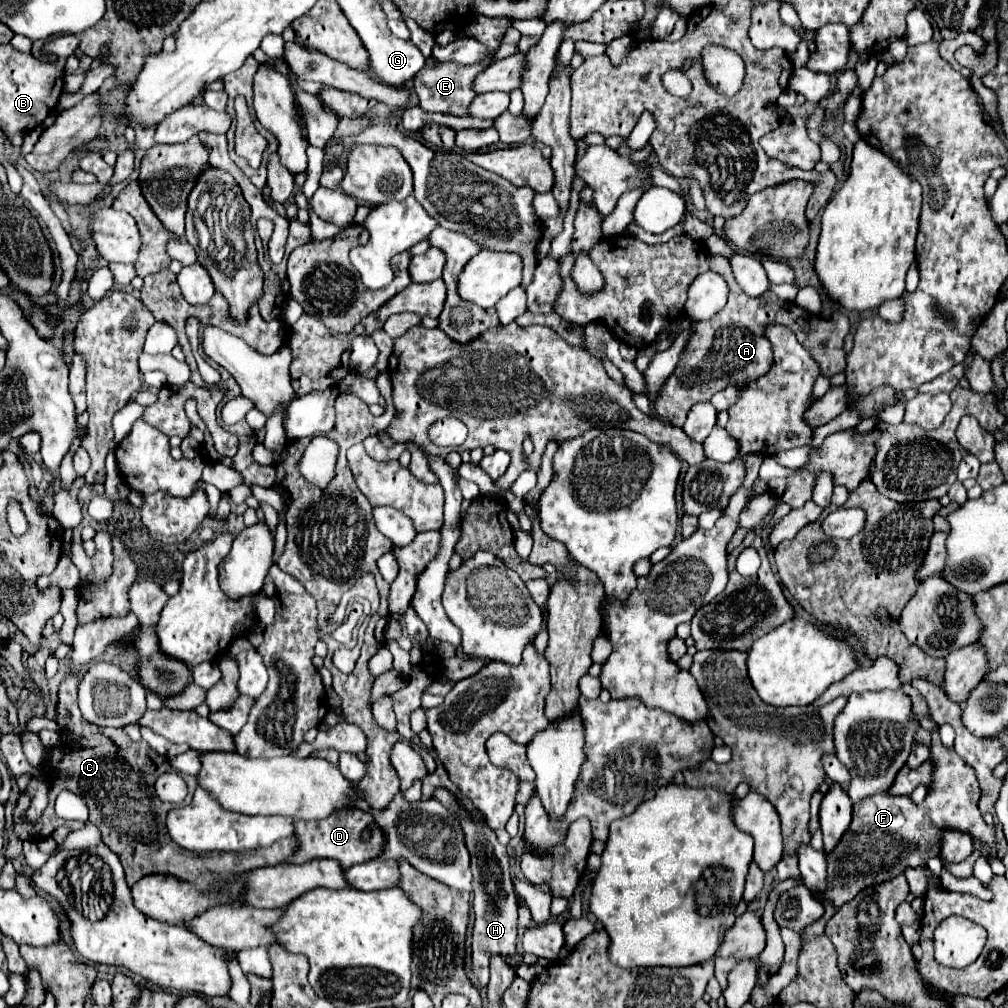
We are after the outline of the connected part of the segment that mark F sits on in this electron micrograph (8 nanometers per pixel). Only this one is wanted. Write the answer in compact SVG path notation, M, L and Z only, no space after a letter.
M932 734L930 746L932 762L932 790L916 804L910 796L876 794L854 804L852 824L842 840L826 854L828 886L816 894L818 900L830 900L836 910L850 902L862 888L890 880L904 874L906 868L926 866L926 862L940 854L940 834L944 830L958 830L970 834L980 844L988 846L990 858L996 858L996 832L994 824L986 824L978 810L980 784L972 768L940 742L940 734Z

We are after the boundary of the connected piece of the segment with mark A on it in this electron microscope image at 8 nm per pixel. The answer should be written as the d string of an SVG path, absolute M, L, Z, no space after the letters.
M720 254L708 256L710 270L720 274L728 288L728 304L724 310L710 320L694 322L692 334L680 354L680 362L674 370L674 374L668 378L668 382L662 386L658 396L654 398L654 410L660 418L668 420L672 426L682 426L686 420L688 410L698 402L708 402L716 392L724 390L730 384L748 384L760 376L764 376L772 366L772 346L768 346L768 340L764 338L764 326L768 322L780 322L794 330L800 338L806 338L810 328L806 328L808 320L824 320L818 316L812 316L810 312L802 310L794 302L786 302L776 298L774 294L766 292L760 298L752 298L736 286L736 280L732 278L728 260Z

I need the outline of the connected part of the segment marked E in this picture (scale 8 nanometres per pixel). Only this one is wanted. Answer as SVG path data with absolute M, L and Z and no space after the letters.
M454 62L446 64L434 64L434 66L424 66L416 76L414 76L414 90L420 98L420 108L426 112L444 112L444 114L454 114L454 116L466 116L466 108L472 102L476 94L472 94L472 78L480 70L484 70L488 64L474 64L474 66L460 66Z

